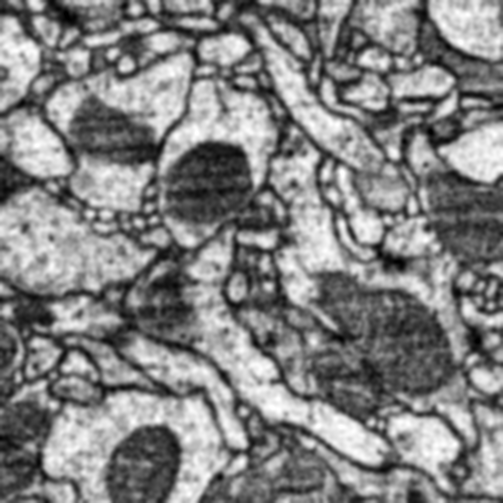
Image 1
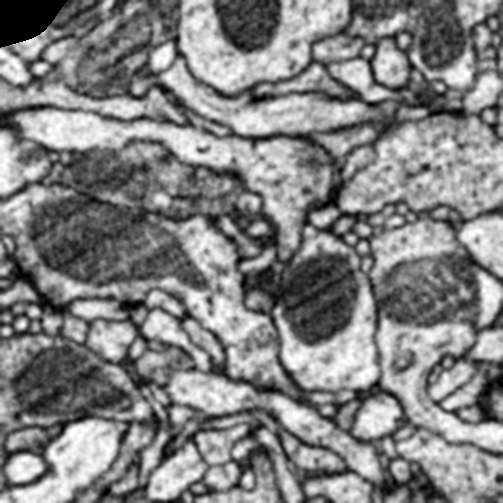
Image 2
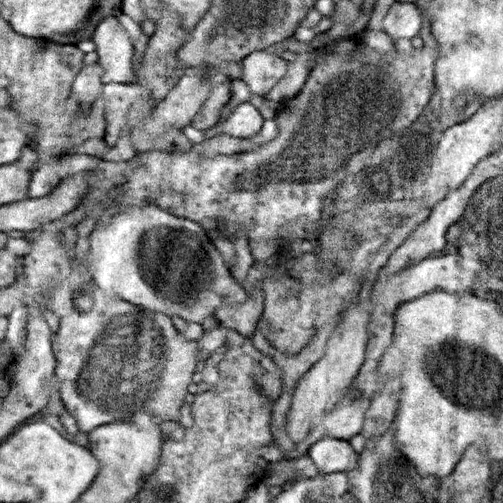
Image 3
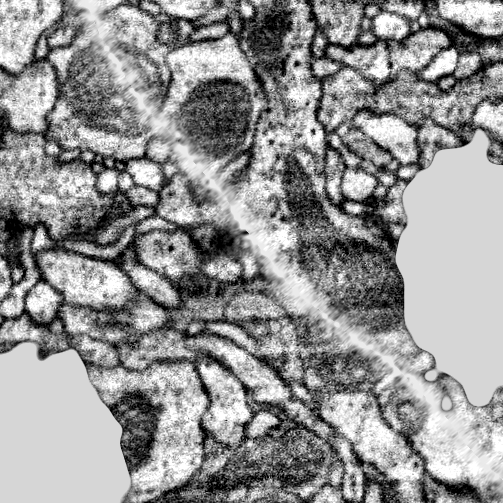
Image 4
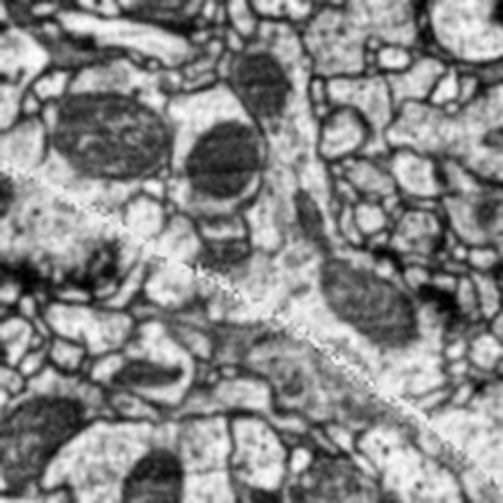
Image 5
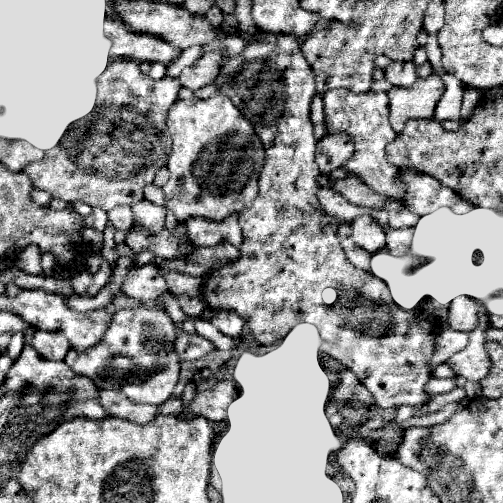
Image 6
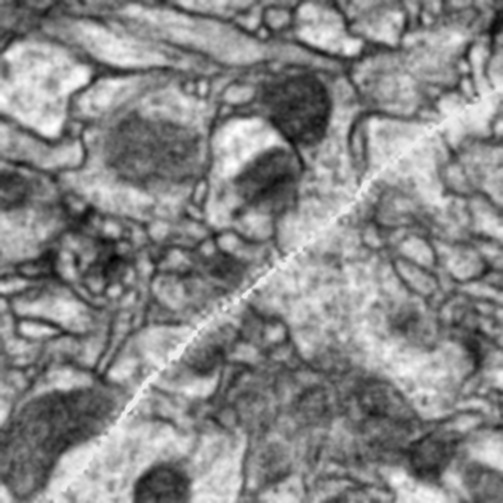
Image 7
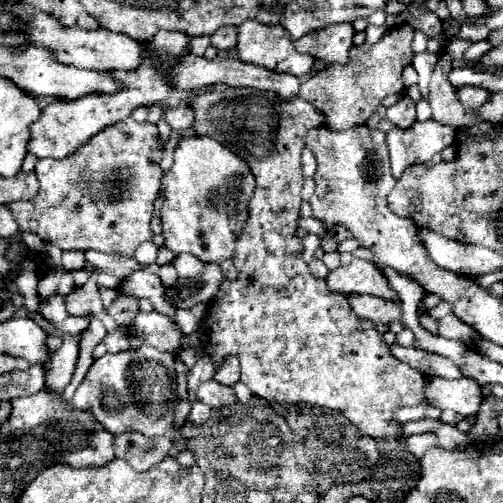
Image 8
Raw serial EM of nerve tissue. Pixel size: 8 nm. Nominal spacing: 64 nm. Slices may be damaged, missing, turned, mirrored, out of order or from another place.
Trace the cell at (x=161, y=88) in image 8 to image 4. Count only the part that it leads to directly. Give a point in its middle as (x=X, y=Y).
(x=61, y=37)

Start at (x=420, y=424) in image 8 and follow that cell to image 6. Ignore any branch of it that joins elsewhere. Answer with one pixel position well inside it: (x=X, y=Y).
(x=437, y=387)

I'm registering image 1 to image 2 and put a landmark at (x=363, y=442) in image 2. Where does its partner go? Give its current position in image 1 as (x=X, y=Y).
(x=239, y=31)

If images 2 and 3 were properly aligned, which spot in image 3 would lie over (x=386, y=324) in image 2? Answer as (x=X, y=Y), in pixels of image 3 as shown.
(x=119, y=309)

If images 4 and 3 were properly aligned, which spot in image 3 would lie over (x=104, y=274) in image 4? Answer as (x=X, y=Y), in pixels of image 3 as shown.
(x=307, y=390)

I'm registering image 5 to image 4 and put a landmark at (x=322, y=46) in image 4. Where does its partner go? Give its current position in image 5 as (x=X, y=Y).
(x=321, y=83)

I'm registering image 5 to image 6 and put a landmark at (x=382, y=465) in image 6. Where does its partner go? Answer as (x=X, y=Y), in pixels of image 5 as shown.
(x=404, y=458)

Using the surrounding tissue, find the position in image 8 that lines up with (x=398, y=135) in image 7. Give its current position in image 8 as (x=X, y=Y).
(x=348, y=146)

